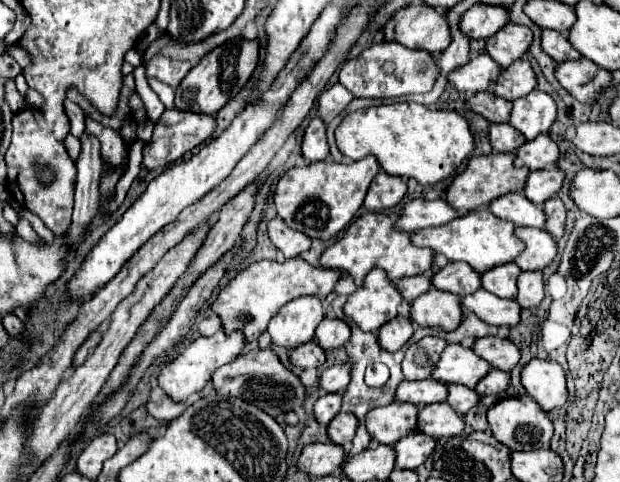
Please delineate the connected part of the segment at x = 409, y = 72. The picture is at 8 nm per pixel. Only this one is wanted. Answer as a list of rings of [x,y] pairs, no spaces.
[[[383,40],[365,48],[359,56],[349,58],[339,72],[339,82],[347,90],[351,90],[355,98],[397,98],[405,94],[425,94],[433,90],[437,76],[439,68],[435,54],[425,50],[409,50],[403,44],[391,44]]]

